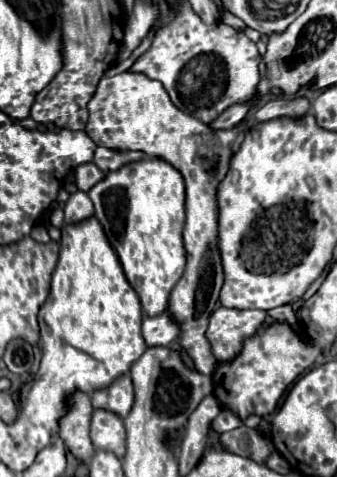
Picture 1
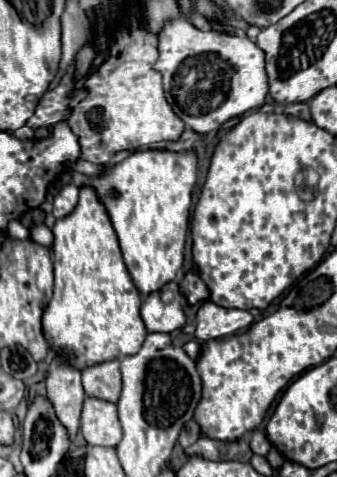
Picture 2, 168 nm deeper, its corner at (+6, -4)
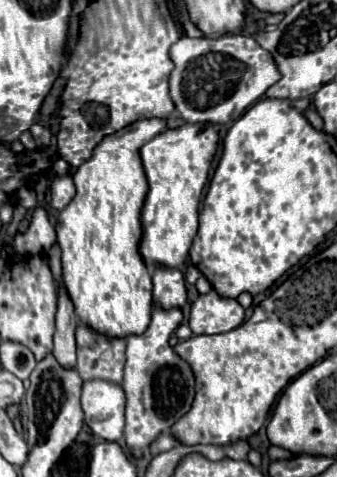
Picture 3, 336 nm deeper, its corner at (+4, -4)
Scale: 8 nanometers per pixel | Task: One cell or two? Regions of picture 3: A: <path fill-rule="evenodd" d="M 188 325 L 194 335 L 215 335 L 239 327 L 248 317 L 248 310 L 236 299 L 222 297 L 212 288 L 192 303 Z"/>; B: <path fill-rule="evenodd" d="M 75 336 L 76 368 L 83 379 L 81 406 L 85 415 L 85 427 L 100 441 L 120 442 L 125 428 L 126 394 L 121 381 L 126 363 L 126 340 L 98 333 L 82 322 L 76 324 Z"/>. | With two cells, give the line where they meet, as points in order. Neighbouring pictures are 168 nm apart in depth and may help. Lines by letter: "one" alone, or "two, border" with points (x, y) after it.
A: one
B: two, border (83, 381), (89, 378), (101, 378), (120, 384)

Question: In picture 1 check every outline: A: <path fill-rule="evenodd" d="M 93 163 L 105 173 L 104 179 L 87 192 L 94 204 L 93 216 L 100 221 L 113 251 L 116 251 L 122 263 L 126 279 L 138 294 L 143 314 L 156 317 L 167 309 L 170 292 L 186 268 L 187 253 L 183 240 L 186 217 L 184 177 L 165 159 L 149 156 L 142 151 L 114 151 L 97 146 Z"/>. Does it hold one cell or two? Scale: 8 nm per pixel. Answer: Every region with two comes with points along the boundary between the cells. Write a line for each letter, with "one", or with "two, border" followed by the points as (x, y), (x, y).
A: two, border (149, 156), (122, 164), (117, 169), (110, 170), (105, 174)

